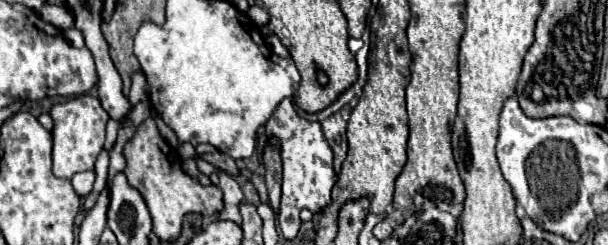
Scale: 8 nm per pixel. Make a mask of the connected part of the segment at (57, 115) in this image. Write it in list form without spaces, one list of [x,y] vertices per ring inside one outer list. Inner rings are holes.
[[[80,95],[66,103],[54,105],[50,115],[54,119],[54,129],[52,129],[54,175],[62,177],[62,179],[72,179],[80,171],[94,169],[96,157],[98,157],[100,149],[104,147],[106,121],[108,121],[108,113],[100,107],[100,101],[92,95]]]

